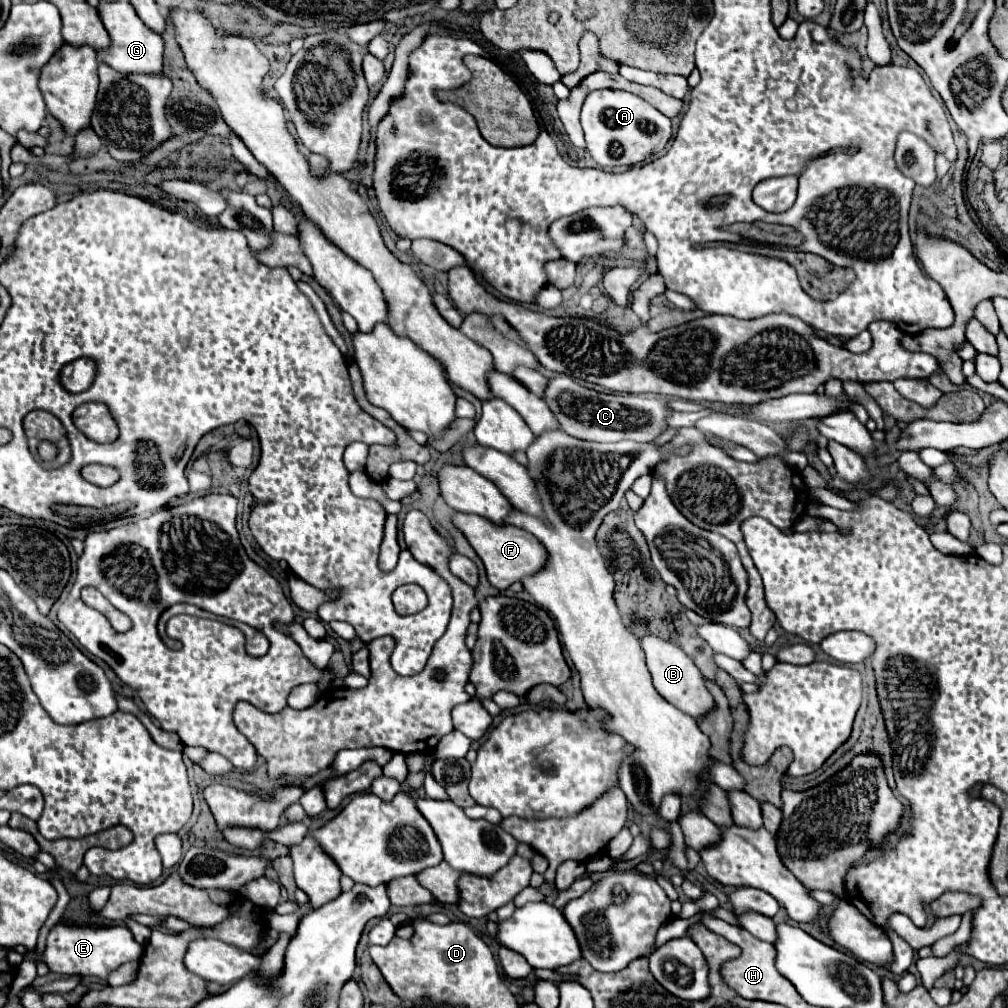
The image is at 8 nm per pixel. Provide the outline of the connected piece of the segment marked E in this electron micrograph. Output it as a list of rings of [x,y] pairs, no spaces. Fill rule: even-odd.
[[[53,926],[53,930],[47,936],[47,944],[43,950],[43,960],[47,966],[61,974],[79,974],[79,976],[99,976],[101,980],[107,980],[107,976],[117,970],[125,962],[135,962],[143,956],[143,946],[133,938],[131,930],[127,926],[109,926],[109,928],[89,928],[89,926]]]

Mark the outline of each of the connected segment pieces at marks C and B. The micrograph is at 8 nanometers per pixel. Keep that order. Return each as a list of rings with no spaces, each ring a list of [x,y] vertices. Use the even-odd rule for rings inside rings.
[[[567,374],[549,380],[545,402],[557,416],[563,432],[567,432],[573,438],[593,442],[619,442],[619,440],[651,442],[665,430],[665,416],[669,414],[669,408],[665,406],[663,400],[657,398],[649,400],[631,394],[601,394],[597,390],[577,384]]]
[[[645,636],[641,638],[641,646],[645,650],[645,658],[647,658],[647,668],[653,676],[653,686],[657,688],[657,692],[675,708],[679,708],[681,712],[689,714],[695,720],[701,720],[703,716],[711,714],[715,710],[715,700],[711,696],[711,692],[705,686],[703,674],[701,670],[695,666],[695,662],[691,662],[691,658],[687,658],[687,654],[671,644],[665,642],[657,636]]]

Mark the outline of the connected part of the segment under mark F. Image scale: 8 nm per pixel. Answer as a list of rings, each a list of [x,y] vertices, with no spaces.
[[[457,512],[453,516],[453,524],[467,536],[469,544],[475,548],[477,556],[485,564],[489,582],[499,590],[505,590],[513,582],[519,582],[525,576],[537,574],[539,570],[543,570],[547,566],[547,560],[549,560],[547,548],[535,536],[531,536],[531,532],[525,532],[523,528],[515,528],[509,524],[497,526],[497,524],[493,524],[481,516],[461,514],[461,512]]]

